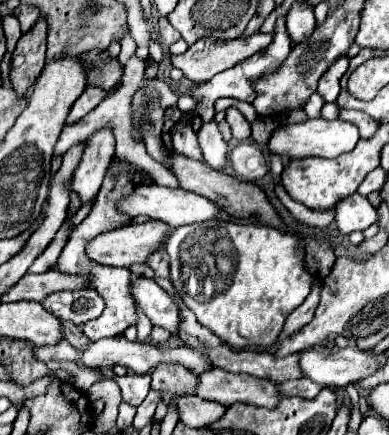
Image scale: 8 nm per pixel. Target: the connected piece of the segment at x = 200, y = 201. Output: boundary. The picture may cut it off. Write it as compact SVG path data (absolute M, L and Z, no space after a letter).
M153 184L151 188L135 186L131 196L123 196L123 200L119 200L117 208L123 210L129 218L137 218L137 216L145 214L153 220L161 220L161 222L169 224L171 228L177 228L183 224L193 224L193 222L205 222L205 220L215 218L221 212L213 202L209 202L207 198L203 198L199 194L193 194L193 192L187 192L181 188L163 188L157 184Z

